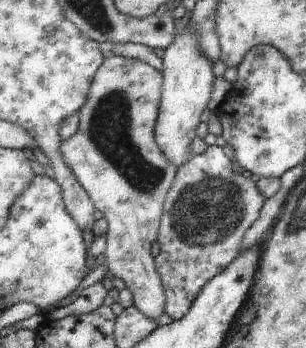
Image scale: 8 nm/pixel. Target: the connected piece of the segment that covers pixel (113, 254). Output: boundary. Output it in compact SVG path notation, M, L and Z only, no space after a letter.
M112 56L104 60L102 68L96 72L92 88L88 92L88 102L79 112L80 126L72 138L63 140L60 150L64 162L76 174L80 184L88 191L96 208L108 222L106 232L106 266L114 277L120 278L126 288L132 291L135 306L148 318L157 321L167 307L167 297L159 269L150 254L152 244L159 239L165 200L172 190L179 167L174 166L156 142L156 122L162 100L162 74L152 74L152 65L125 57Z

